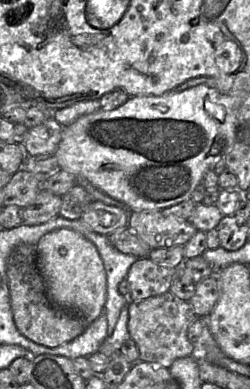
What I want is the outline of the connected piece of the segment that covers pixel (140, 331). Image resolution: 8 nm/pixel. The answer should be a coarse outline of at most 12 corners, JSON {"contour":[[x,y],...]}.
{"contour":[[171,291],[132,302],[139,360],[169,369],[195,355],[190,302]]}

